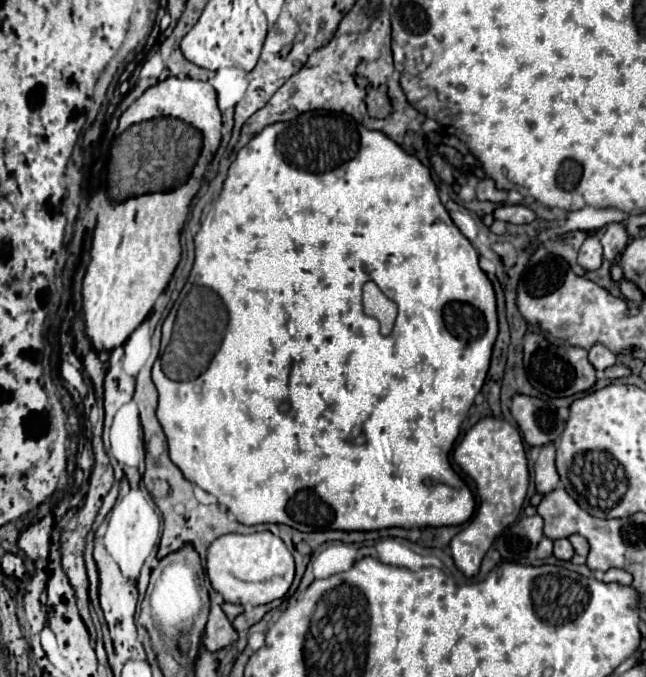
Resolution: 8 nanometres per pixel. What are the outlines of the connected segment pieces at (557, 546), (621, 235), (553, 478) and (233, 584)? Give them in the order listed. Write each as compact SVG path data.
M558 539L554 541L554 557L556 559L562 559L562 561L570 561L574 555L574 549L570 545L568 539Z
M610 223L604 231L604 235L600 237L600 241L602 241L602 247L604 247L604 259L616 261L618 255L628 245L626 225L624 223Z
M548 443L540 449L540 457L534 465L534 485L536 485L536 493L540 495L548 495L558 487L560 479L554 465L554 457L556 457L554 443Z
M270 531L250 535L228 533L208 547L206 573L224 601L236 605L264 605L282 599L290 589L294 579L294 557L284 541Z

